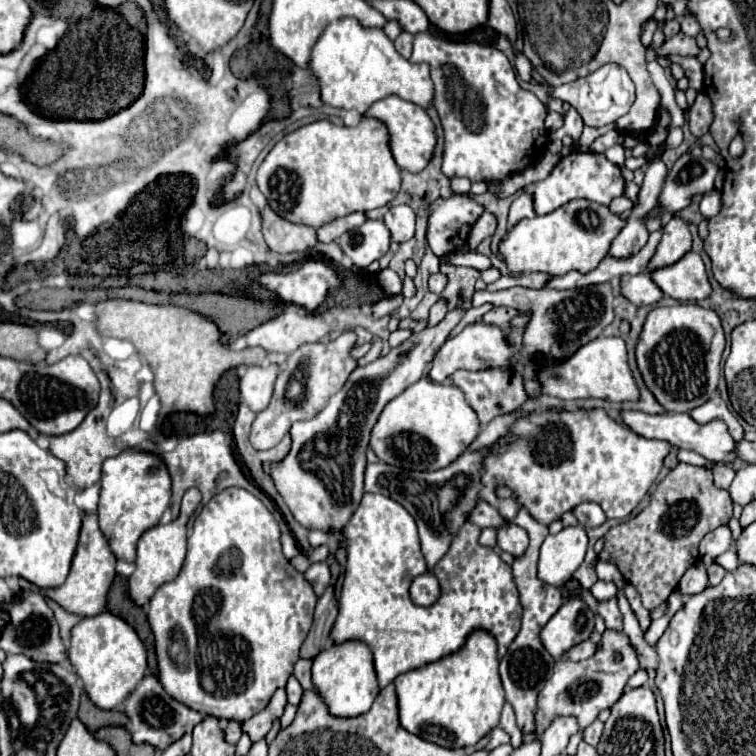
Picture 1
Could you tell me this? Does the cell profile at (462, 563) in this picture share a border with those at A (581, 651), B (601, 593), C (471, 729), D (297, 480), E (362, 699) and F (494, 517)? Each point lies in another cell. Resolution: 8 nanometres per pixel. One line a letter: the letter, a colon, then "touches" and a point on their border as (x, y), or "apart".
A: apart
B: apart
C: touches (454, 651)
D: touches (354, 511)
E: touches (370, 651)
F: touches (475, 523)

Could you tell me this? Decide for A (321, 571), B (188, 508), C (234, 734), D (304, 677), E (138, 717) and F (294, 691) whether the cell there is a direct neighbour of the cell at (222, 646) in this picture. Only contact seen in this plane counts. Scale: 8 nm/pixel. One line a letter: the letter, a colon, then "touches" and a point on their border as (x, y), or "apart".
A: touches (310, 584)
B: touches (182, 562)
C: touches (233, 719)
D: touches (294, 666)
E: touches (179, 701)
F: touches (288, 680)

